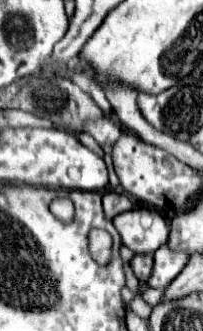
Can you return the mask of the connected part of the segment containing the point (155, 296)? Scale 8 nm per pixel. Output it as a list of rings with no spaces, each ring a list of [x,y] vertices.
[[[148,287],[142,294],[141,297],[150,305],[155,306],[161,302],[163,297],[164,289],[155,289]]]

